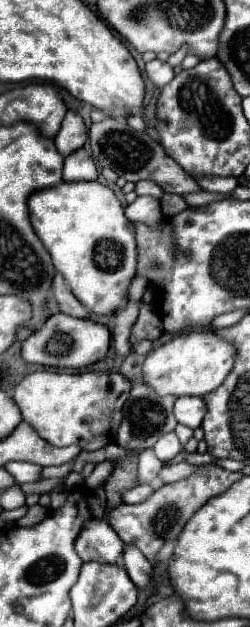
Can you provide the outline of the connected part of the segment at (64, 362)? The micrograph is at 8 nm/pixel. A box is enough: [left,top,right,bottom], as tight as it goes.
[21,314,109,368]

